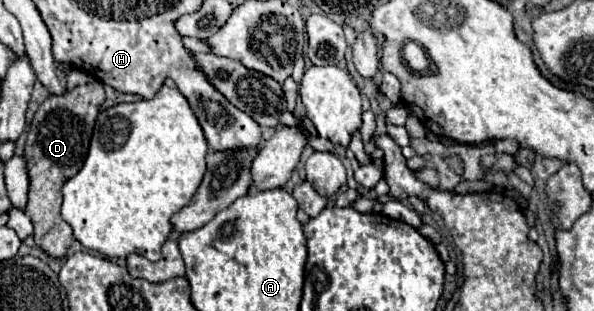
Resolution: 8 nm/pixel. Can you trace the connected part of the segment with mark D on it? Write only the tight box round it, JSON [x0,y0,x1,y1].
[26,81,106,257]

